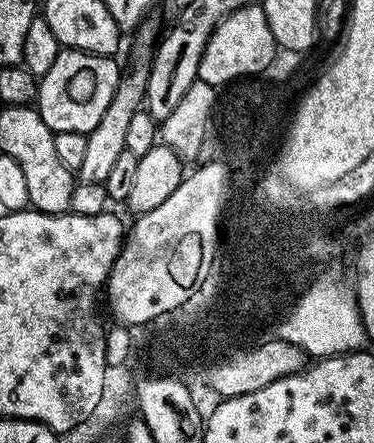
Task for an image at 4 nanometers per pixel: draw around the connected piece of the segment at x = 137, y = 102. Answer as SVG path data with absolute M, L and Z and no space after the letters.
M152 18L142 20L135 29L135 35L137 35L137 42L131 50L133 58L131 70L117 83L116 92L111 102L108 103L103 118L99 120L99 126L87 134L86 157L83 158L83 164L77 173L77 180L80 184L105 183L108 174L111 174L112 167L115 166L116 159L125 152L128 123L131 122L133 114L140 111L144 105L149 67L153 65L153 54L159 43L156 22Z

